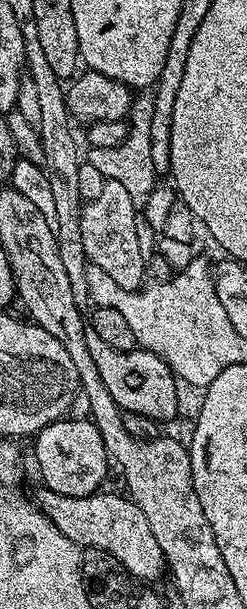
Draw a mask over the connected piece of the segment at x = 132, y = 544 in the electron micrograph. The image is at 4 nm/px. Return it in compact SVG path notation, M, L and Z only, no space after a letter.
M44 487L38 491L33 500L39 511L45 513L53 526L57 526L57 530L61 530L61 534L65 534L69 542L79 545L80 549L109 550L109 554L113 554L113 558L117 558L117 562L121 562L136 581L155 580L162 572L168 571L165 554L158 546L145 514L126 495L100 490L92 496L66 496Z

